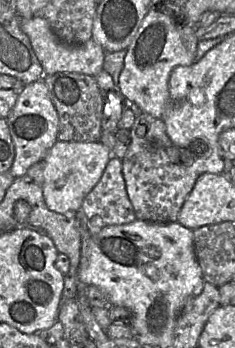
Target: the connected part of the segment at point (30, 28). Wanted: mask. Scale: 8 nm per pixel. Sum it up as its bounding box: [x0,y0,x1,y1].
[21,16,105,77]

